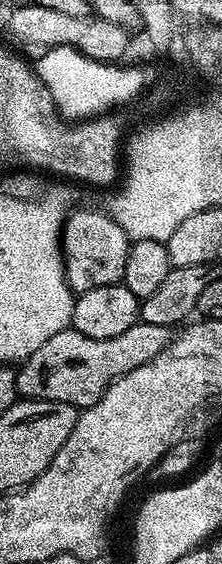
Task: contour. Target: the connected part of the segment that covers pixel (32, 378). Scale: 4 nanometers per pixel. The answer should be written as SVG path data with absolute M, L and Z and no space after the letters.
M144 320L116 335L116 339L88 339L88 335L80 335L80 331L73 327L65 329L52 335L40 351L17 366L19 398L68 403L79 411L87 409L99 401L117 377L128 375L128 371L136 371L136 367L160 355L171 339L171 327L156 327Z

